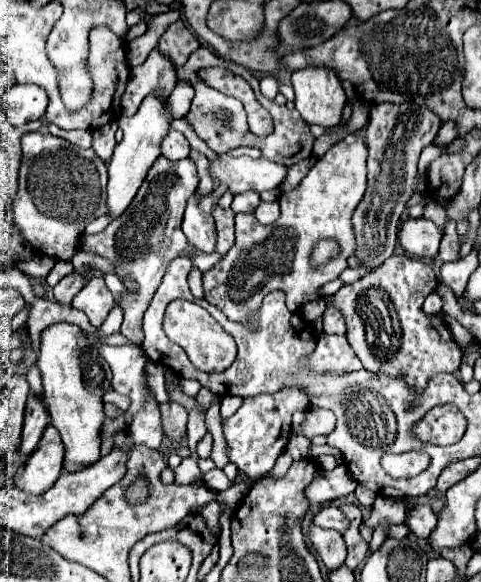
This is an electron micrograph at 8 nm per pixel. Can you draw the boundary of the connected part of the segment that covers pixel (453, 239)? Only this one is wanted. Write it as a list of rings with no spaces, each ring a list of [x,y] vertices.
[[[446,215],[446,233],[444,233],[444,239],[440,243],[440,249],[438,249],[438,255],[442,261],[456,261],[458,259],[458,237],[456,237],[456,223],[454,219],[450,219]]]

